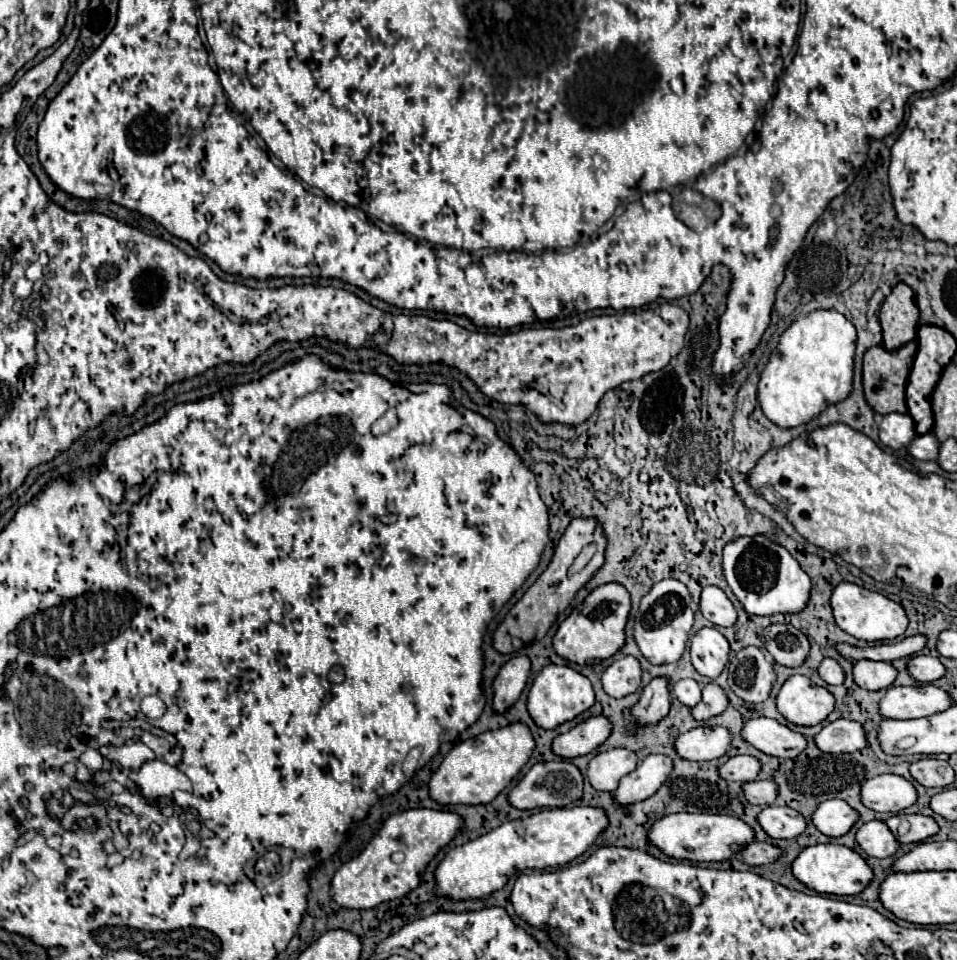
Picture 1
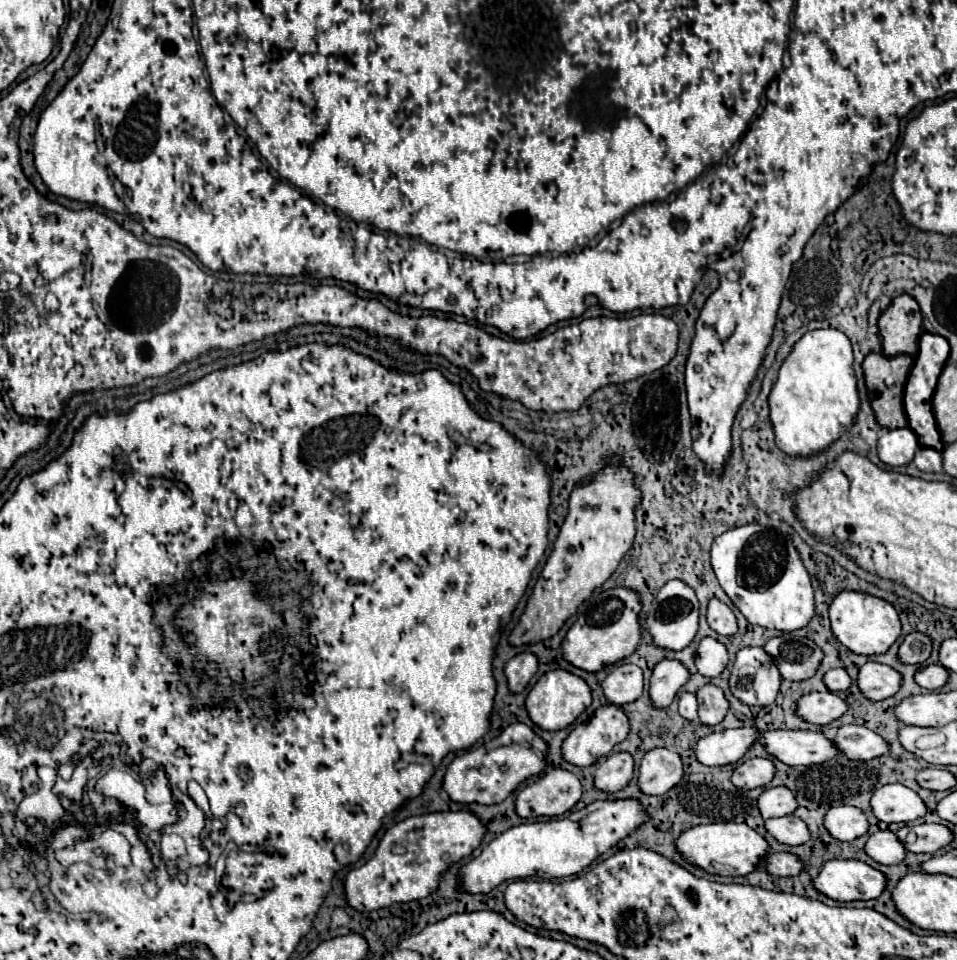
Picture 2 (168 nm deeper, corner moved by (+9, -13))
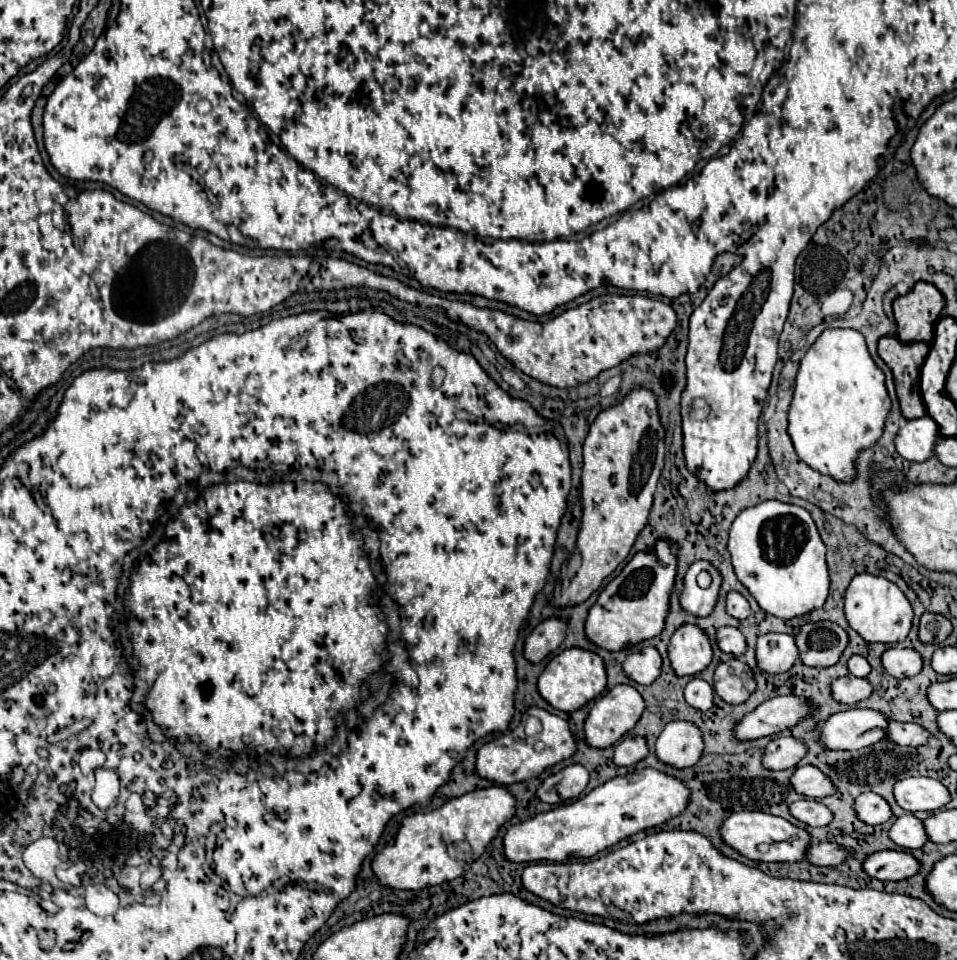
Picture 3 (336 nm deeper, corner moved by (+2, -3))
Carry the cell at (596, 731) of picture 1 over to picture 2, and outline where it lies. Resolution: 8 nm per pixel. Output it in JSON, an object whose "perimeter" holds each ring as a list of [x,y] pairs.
{"perimeter":[[[614,704],[602,706],[564,740],[562,758],[574,766],[592,766],[598,758],[610,754],[628,736],[628,730],[628,718],[622,708]]]}

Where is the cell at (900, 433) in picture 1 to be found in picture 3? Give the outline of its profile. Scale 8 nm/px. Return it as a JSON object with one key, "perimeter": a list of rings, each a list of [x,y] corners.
{"perimeter":[[[923,416],[907,420],[907,424],[901,426],[895,438],[895,448],[909,462],[925,462],[933,456],[935,442],[939,438],[941,434],[937,422],[931,416]]]}

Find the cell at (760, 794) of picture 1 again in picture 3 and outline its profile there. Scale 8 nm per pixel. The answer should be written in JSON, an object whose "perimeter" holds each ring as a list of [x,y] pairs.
{"perimeter":[[[799,766],[791,778],[793,788],[811,798],[825,798],[835,792],[835,786],[827,774],[823,774],[817,766]]]}

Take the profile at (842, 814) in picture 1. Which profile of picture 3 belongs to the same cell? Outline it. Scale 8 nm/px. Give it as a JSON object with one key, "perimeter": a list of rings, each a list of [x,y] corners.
{"perimeter":[[[875,792],[861,794],[855,800],[855,812],[867,824],[883,824],[893,816],[889,802]]]}

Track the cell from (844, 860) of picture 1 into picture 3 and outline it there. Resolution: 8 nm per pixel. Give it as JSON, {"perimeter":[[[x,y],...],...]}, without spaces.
{"perimeter":[[[885,850],[875,852],[863,862],[865,872],[877,880],[907,880],[915,876],[921,862],[905,850]]]}

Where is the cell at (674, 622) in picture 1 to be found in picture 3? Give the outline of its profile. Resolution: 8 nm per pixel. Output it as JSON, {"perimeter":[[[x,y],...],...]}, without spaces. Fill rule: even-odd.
{"perimeter":[[[699,560],[699,562],[691,564],[691,568],[685,574],[685,586],[683,586],[683,592],[681,592],[681,606],[695,616],[709,616],[713,612],[713,606],[717,604],[719,588],[721,588],[719,570],[711,562]],[[701,570],[709,570],[711,576],[713,576],[713,582],[711,582],[709,588],[697,586],[695,578]]]}

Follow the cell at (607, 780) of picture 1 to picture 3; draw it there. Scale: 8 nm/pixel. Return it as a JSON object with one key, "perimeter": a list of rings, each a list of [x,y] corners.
{"perimeter":[[[625,736],[621,742],[615,744],[613,762],[617,766],[633,766],[649,754],[647,740],[643,736]]]}

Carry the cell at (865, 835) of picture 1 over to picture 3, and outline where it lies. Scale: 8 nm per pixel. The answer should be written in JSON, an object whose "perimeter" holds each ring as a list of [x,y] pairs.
{"perimeter":[[[905,814],[905,816],[897,818],[889,836],[897,846],[903,846],[909,850],[921,848],[929,840],[927,832],[923,830],[923,820],[915,818],[913,814]]]}

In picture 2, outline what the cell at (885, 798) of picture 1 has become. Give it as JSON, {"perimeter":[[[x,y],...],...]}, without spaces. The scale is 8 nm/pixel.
{"perimeter":[[[888,784],[874,792],[872,812],[880,822],[912,822],[924,816],[926,806],[916,792],[902,784]]]}

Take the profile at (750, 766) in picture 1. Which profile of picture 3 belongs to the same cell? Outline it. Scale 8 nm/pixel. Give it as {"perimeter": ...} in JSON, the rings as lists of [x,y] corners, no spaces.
{"perimeter":[[[777,736],[767,744],[763,764],[769,770],[795,768],[805,754],[807,754],[807,746],[799,738]]]}

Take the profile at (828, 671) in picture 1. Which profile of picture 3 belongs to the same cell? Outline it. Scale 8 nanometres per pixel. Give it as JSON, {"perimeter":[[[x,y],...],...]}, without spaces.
{"perimeter":[[[851,656],[849,662],[847,662],[847,666],[849,666],[849,672],[853,676],[859,676],[859,678],[865,678],[871,672],[871,664],[863,656]]]}

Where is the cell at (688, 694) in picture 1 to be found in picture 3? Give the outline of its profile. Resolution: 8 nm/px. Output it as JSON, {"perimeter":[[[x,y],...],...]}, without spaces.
{"perimeter":[[[693,678],[685,686],[685,700],[697,710],[709,710],[713,706],[713,688],[701,678]]]}

